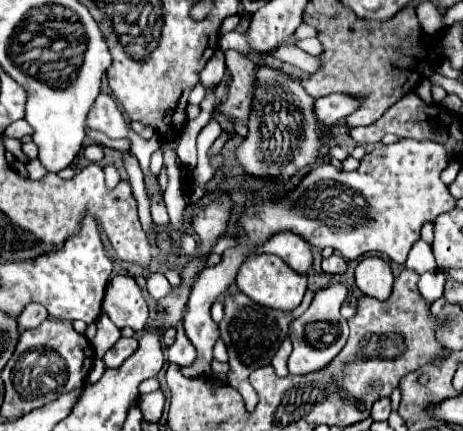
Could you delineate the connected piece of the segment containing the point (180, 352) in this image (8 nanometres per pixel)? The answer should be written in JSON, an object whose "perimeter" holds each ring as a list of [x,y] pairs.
{"perimeter":[[[179,324],[179,326],[177,326],[177,330],[179,330],[179,336],[177,336],[175,344],[169,348],[169,352],[167,352],[167,360],[169,360],[171,364],[189,366],[189,364],[193,364],[193,360],[195,360],[195,356],[197,356],[197,352],[195,352],[193,344],[189,342],[189,338],[185,336],[183,324]]]}

